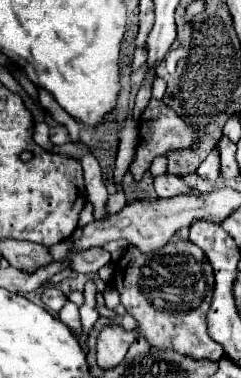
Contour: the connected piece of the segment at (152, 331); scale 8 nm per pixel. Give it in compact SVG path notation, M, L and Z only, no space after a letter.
M191 241L169 243L163 249L153 251L149 255L143 255L133 245L129 245L125 259L119 259L115 263L113 285L121 295L121 305L137 321L137 329L133 331L135 337L145 337L149 345L157 349L175 349L177 353L185 353L193 359L209 359L209 361L221 359L223 349L221 345L217 345L217 341L209 337L205 323L205 313L213 297L213 269L197 245L193 245Z

